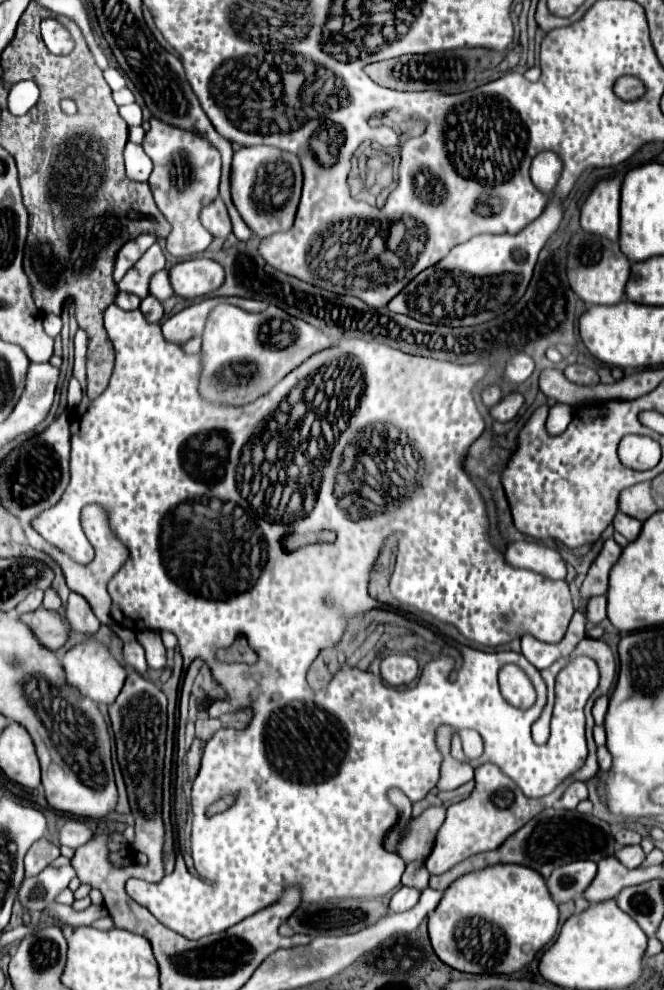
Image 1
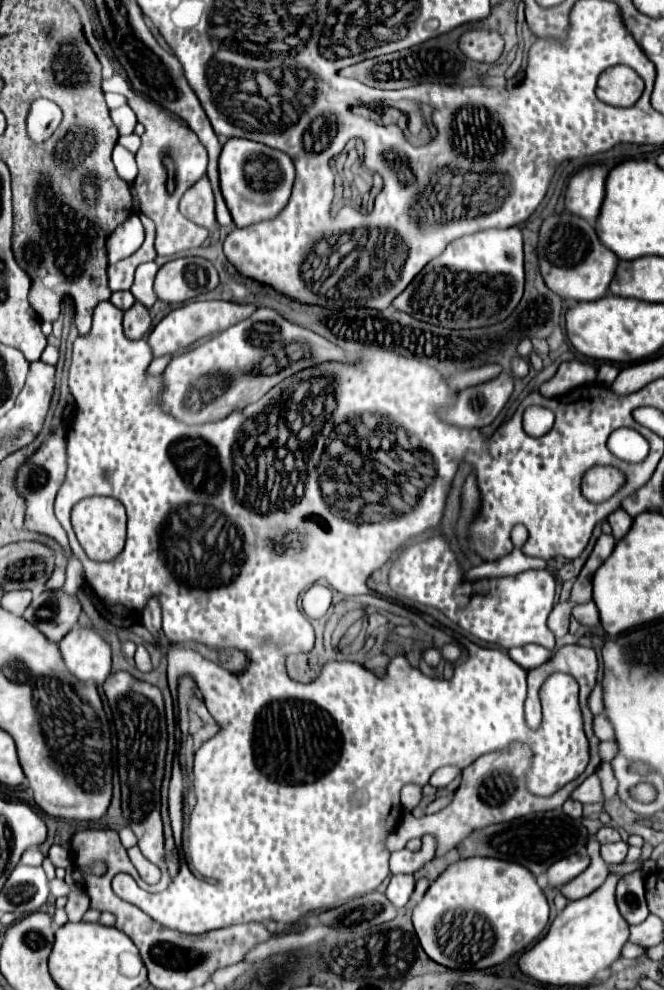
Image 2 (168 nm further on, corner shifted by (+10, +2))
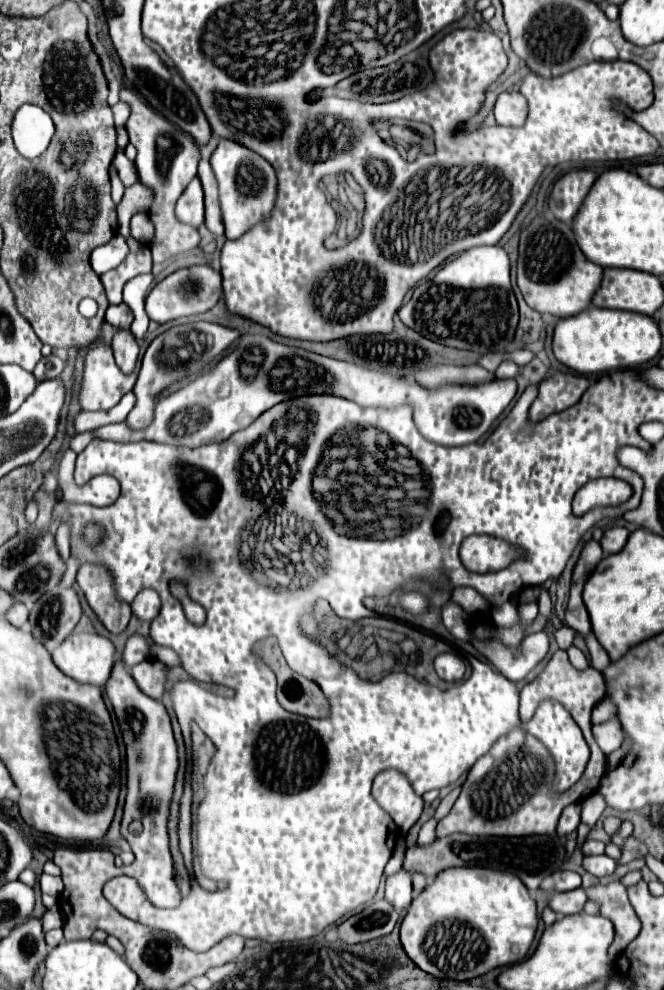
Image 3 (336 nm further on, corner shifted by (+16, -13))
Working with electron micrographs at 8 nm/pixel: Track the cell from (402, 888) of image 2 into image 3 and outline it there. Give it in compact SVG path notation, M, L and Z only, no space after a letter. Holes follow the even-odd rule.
M406 870L386 878L386 900L394 904L398 912L408 910L412 902L412 876Z

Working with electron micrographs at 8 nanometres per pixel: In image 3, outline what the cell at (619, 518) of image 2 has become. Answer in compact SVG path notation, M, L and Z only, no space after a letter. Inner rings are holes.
M620 526L606 530L604 536L602 536L602 540L600 540L604 552L606 552L606 554L616 554L616 552L620 552L620 550L624 548L626 540L628 540L628 534L630 534L630 532L628 532L626 528L620 528Z

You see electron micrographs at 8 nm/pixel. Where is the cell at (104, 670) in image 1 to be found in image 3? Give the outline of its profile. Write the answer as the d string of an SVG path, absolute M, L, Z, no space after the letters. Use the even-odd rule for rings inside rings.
M70 634L52 650L54 664L80 684L104 686L114 666L114 644L98 634Z

